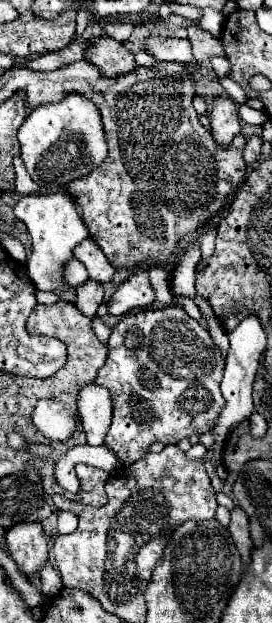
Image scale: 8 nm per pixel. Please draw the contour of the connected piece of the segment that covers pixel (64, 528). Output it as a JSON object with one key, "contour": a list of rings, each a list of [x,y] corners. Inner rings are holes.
{"contour":[[[59,512],[59,518],[57,518],[57,528],[59,528],[59,534],[71,534],[77,530],[77,516],[73,512]]]}

